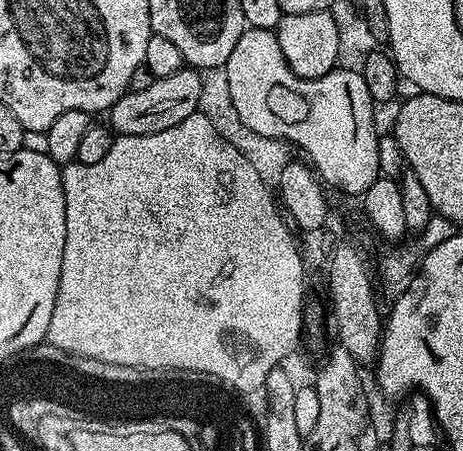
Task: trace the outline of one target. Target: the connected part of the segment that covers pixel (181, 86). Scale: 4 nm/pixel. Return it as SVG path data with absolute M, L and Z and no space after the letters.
M183 68L171 76L154 78L147 88L129 90L114 106L107 111L108 125L114 135L151 136L155 132L164 132L167 128L175 128L179 120L187 120L187 116L198 113L201 97L205 94L205 82L202 75L193 68Z

